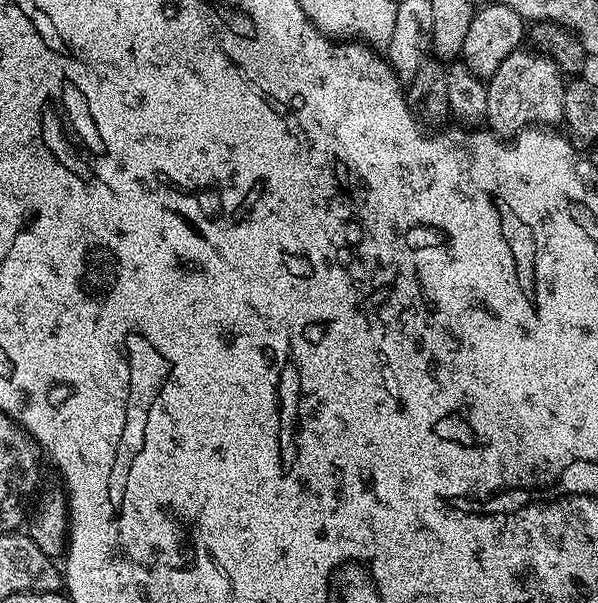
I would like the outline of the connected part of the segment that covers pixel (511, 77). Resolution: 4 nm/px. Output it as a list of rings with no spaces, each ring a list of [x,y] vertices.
[[[517,50],[494,70],[494,74],[487,77],[486,83],[486,114],[484,120],[487,127],[501,138],[511,138],[517,132],[529,126],[556,126],[564,119],[564,86],[566,83],[565,73],[560,71],[560,65],[545,56],[539,50]]]

